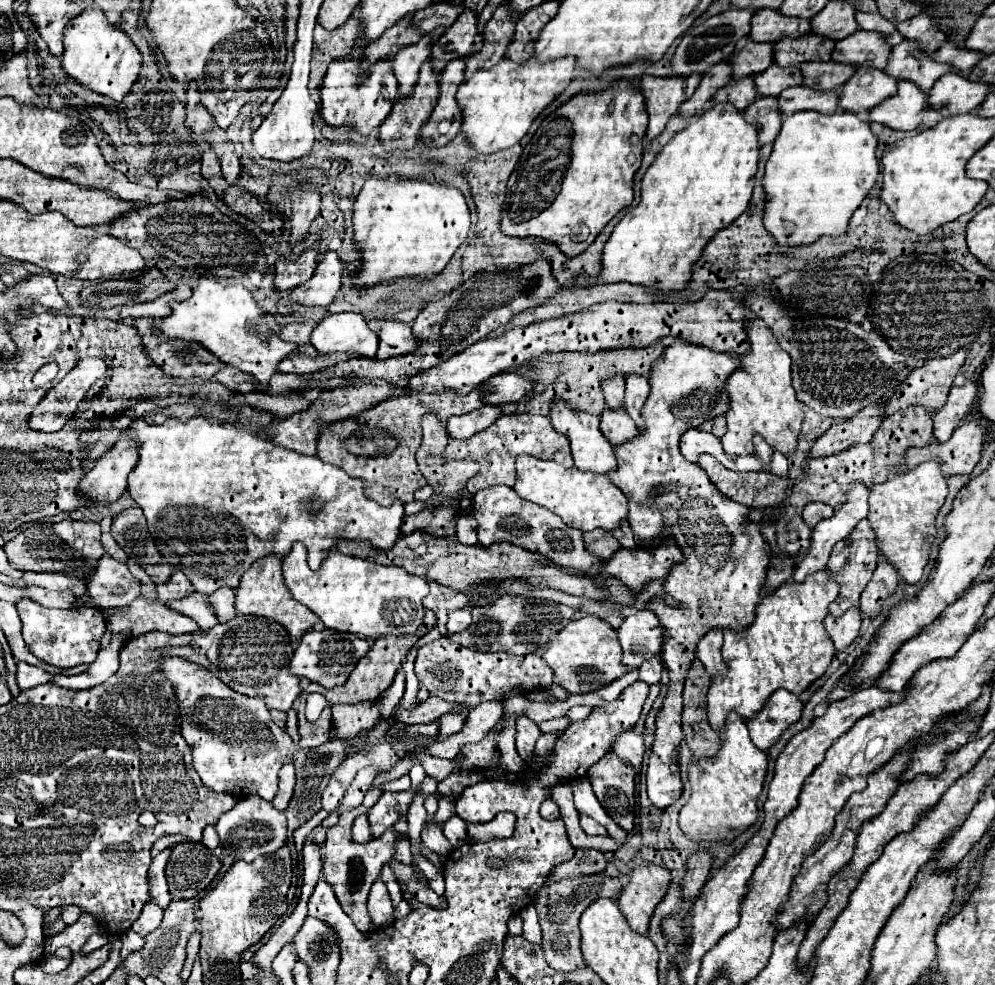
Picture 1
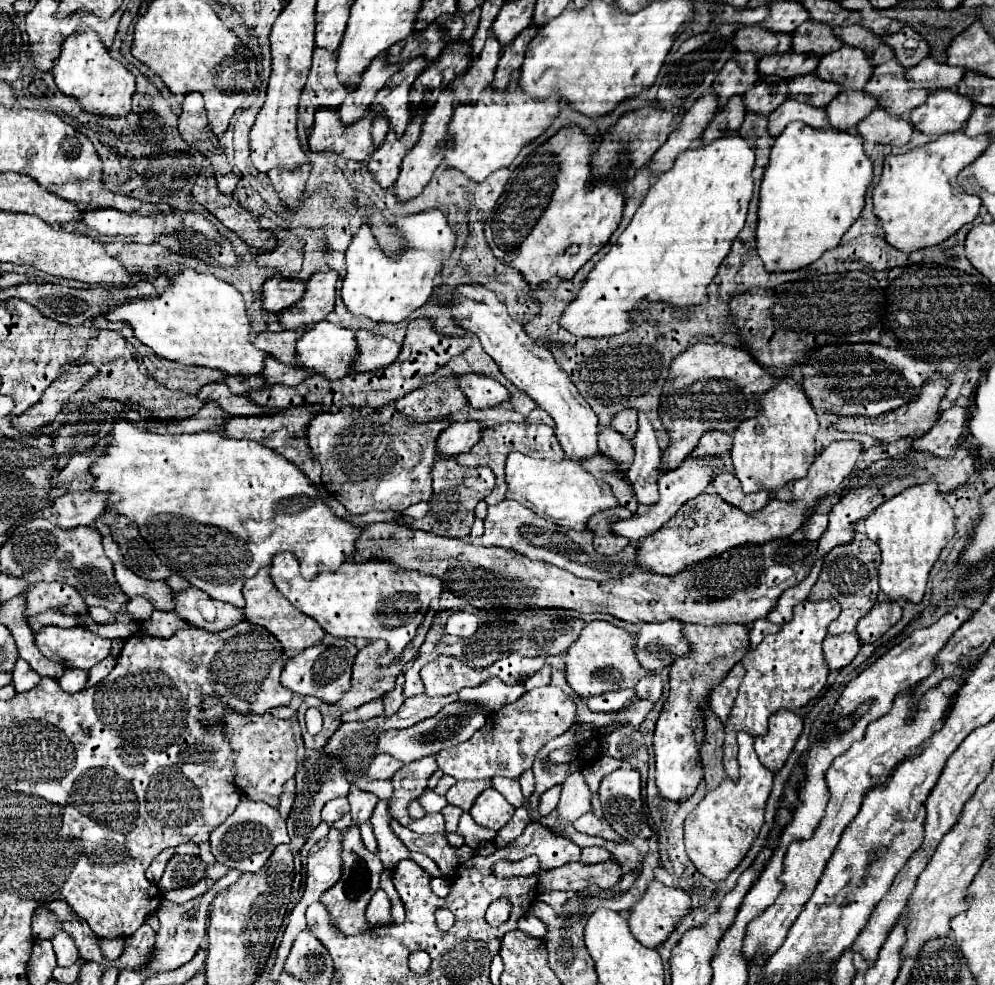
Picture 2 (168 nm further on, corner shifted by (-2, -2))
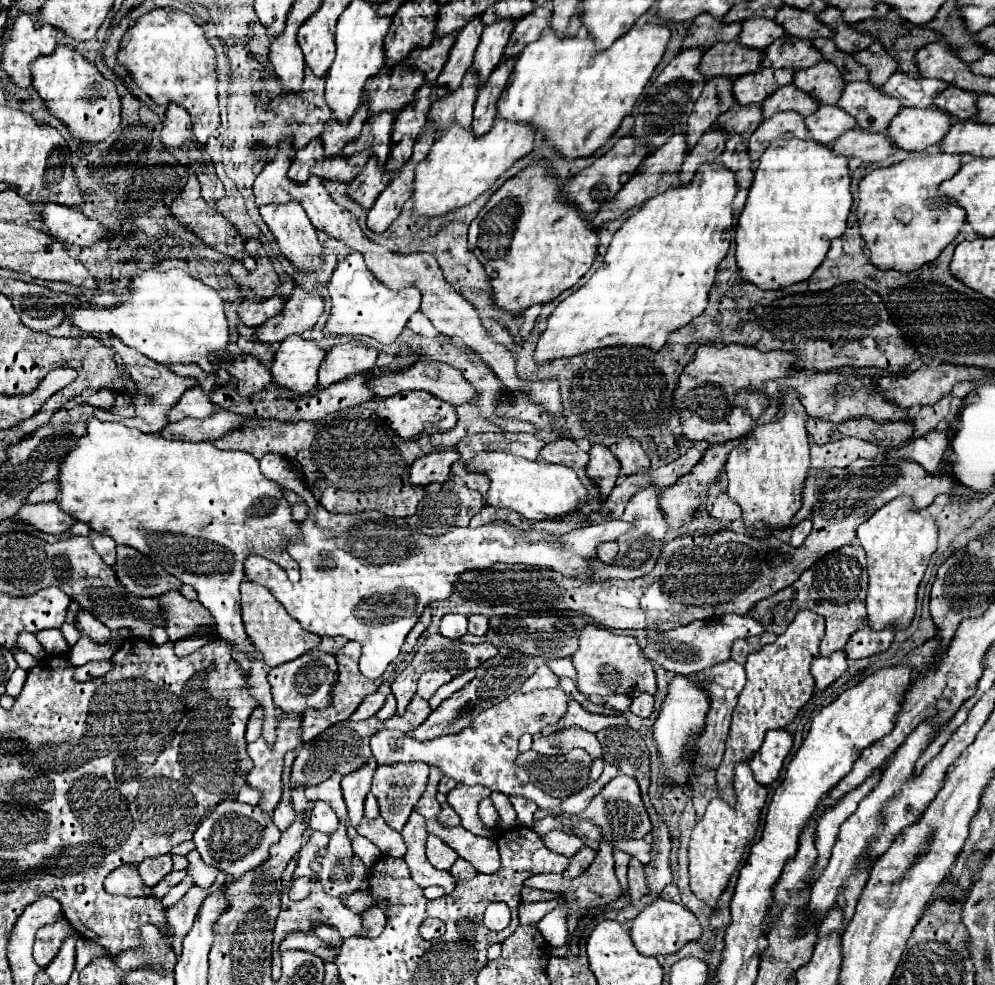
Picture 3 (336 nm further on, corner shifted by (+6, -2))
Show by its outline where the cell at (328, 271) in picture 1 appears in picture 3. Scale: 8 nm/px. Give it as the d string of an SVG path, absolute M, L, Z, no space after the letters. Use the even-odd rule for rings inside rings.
M294 287L292 295L286 299L284 309L280 315L268 319L264 325L256 329L256 335L260 341L274 343L282 341L288 335L304 333L316 325L324 311L324 299L314 287L312 291L306 291L302 287Z

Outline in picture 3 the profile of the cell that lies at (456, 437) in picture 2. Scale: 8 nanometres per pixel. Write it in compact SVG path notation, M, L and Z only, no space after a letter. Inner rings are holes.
M456 447L452 449L434 449L424 457L418 457L410 467L412 485L428 485L428 483L444 483L450 475L450 465L460 459Z

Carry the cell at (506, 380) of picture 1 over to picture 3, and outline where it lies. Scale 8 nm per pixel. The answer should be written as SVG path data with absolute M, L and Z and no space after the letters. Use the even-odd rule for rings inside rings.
M422 359L420 363L404 369L404 371L396 371L396 373L384 373L376 379L370 379L370 387L372 387L372 393L376 397L388 397L388 395L396 395L400 391L412 391L412 389L422 389L422 391L428 391L436 397L440 397L442 401L448 401L452 405L464 405L464 403L470 403L476 399L476 389L464 379L464 375L452 367L452 365L446 365L446 363L438 363L438 361L430 361L430 359Z

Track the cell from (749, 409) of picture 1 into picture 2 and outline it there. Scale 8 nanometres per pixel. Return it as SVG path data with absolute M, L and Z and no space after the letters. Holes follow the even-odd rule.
M792 377L780 379L780 383L766 395L760 395L758 401L762 407L760 415L740 423L734 431L734 445L730 451L734 473L740 479L744 493L764 489L774 499L790 503L792 493L788 483L808 475L808 469L816 459L814 435L818 431L818 419L802 387Z

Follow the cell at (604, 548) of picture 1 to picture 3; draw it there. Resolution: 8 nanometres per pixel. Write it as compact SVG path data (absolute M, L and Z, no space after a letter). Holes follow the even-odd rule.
M606 541L606 543L600 543L596 547L596 555L604 563L612 563L614 557L616 557L616 551L618 551L618 543L616 541Z

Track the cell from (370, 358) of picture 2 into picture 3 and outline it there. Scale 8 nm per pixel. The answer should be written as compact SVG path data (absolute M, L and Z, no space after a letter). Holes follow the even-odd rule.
M356 339L336 345L328 351L324 363L320 365L320 387L328 387L352 373L370 371L376 365L376 359L378 351L374 347L364 347Z

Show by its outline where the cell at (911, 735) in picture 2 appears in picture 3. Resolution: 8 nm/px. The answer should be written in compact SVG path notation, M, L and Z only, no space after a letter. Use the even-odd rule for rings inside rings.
M874 769L872 775L862 783L858 785L856 789L848 791L840 801L836 801L834 805L826 807L824 813L818 817L818 823L816 823L816 835L814 835L814 845L818 849L818 859L816 863L812 865L812 881L820 879L820 875L824 873L824 865L828 863L830 859L830 851L832 851L832 845L834 845L834 839L838 835L838 827L856 811L860 799L864 799L878 783L880 783L880 777L882 777L882 769Z

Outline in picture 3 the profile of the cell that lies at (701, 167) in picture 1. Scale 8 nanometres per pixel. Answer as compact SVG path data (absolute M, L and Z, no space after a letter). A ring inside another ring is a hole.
M702 163L686 185L668 187L668 191L648 199L644 207L628 217L614 233L604 261L586 285L568 295L548 317L548 327L536 343L534 359L544 363L556 357L570 357L610 345L644 345L658 351L668 333L684 327L698 317L708 303L708 291L716 269L728 251L726 231L732 229L732 201L736 197L736 175L722 163Z

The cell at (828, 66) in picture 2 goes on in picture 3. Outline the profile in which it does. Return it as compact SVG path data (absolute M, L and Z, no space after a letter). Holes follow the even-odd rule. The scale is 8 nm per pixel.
M822 59L814 67L796 71L794 85L808 91L814 99L820 99L820 103L838 103L846 81L834 63Z

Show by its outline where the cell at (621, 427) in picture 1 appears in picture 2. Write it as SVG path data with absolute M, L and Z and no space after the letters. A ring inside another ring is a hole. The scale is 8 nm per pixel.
M606 427L598 435L598 449L600 449L600 455L612 459L612 463L618 463L618 471L622 473L626 473L628 467L632 465L632 459L634 459L632 443L610 427Z

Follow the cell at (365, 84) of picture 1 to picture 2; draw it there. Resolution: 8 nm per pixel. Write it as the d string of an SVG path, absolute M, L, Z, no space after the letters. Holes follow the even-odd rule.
M318 109L316 111L316 123L312 127L312 133L310 133L310 141L308 141L308 147L310 151L334 151L336 155L344 157L344 159L350 159L350 161L368 161L372 157L372 153L382 145L386 133L390 131L390 125L384 117L368 111L364 115L364 119L360 119L358 123L354 125L344 125L338 117L338 111L334 109Z

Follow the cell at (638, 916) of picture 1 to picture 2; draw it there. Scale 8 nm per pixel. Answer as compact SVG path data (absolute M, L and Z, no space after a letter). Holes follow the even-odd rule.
M650 881L648 883L648 891L644 893L644 897L634 905L634 909L630 911L628 923L630 923L630 931L632 935L648 949L656 949L662 943L668 941L668 937L676 931L678 923L692 911L692 903L690 903L690 895L682 889L676 887L666 887L660 881Z

